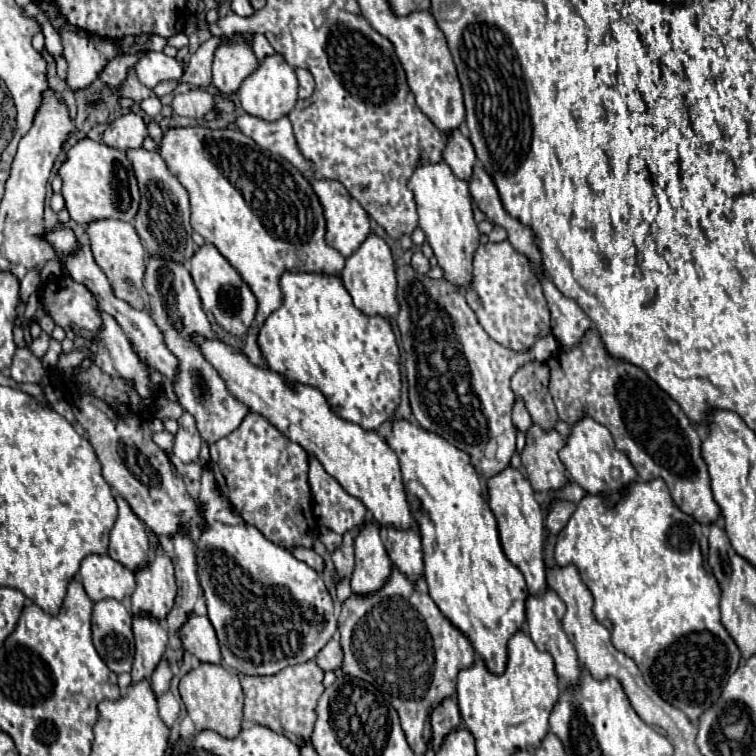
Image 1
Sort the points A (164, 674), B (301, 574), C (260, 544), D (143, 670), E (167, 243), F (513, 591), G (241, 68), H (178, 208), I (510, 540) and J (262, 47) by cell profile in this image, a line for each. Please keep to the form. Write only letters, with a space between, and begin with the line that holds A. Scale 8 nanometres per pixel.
A
B C
D
E H
F
G
I
J

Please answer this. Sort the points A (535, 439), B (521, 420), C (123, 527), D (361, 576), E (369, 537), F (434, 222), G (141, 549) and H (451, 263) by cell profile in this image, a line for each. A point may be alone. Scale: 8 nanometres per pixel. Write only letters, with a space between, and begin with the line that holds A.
A
B
C G
D E
F H

